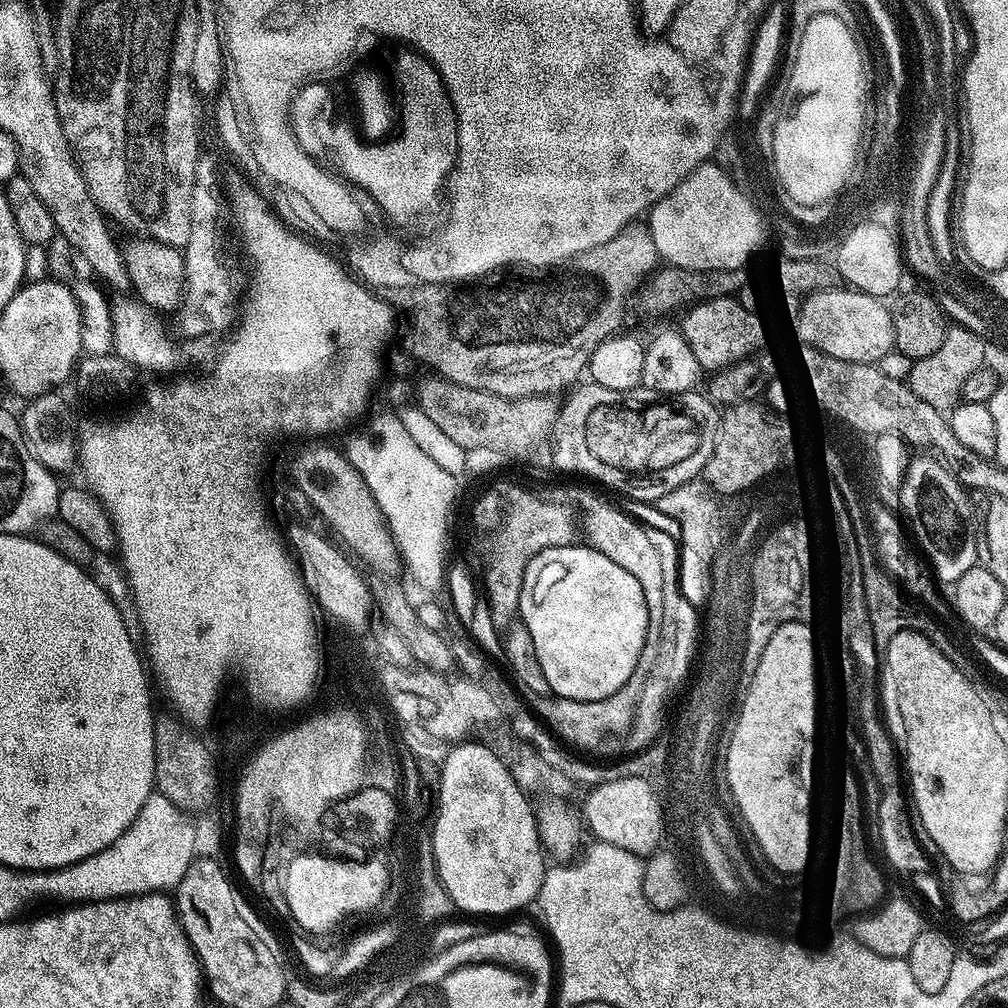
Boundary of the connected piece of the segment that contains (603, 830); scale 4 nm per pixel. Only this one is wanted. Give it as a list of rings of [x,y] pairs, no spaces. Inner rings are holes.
[[[626,780],[617,784],[595,785],[592,792],[584,800],[584,820],[588,823],[588,828],[593,832],[593,837],[602,842],[610,842],[614,846],[622,846],[622,850],[630,850],[637,858],[647,857],[656,843],[658,813],[656,805],[652,803],[652,797],[649,796],[648,788],[639,780]]]

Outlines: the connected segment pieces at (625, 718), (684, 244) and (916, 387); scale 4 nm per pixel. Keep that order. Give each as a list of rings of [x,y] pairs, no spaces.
[[[623,687],[605,700],[571,700],[555,694],[534,696],[531,697],[530,707],[544,727],[569,749],[580,754],[597,752],[600,756],[608,756],[611,752],[621,751],[625,747],[640,694],[641,689]]]
[[[700,168],[695,176],[681,184],[675,195],[660,204],[654,213],[647,213],[646,227],[656,247],[656,255],[665,265],[673,268],[685,268],[695,272],[713,272],[714,270],[734,270],[743,268],[748,259],[764,244],[766,237],[760,233],[760,221],[756,212],[745,203],[736,188],[716,171],[716,168]]]
[[[961,326],[949,327],[946,342],[942,342],[942,346],[934,350],[934,354],[911,365],[912,369],[909,370],[908,376],[906,375],[906,383],[914,390],[914,394],[918,394],[924,402],[930,402],[930,406],[934,406],[936,410],[945,414],[951,413],[952,409],[961,403],[966,381],[979,368],[985,367],[987,346],[985,337],[978,333]]]

